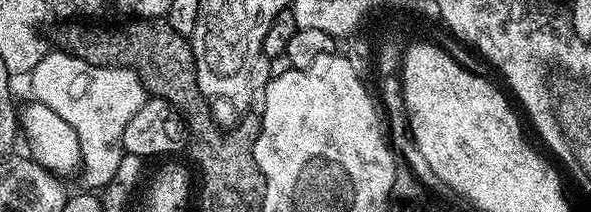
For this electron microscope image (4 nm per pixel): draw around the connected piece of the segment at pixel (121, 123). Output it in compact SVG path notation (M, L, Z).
M60 50L46 51L43 62L35 66L31 73L33 80L32 94L38 101L45 103L48 107L59 114L67 122L68 126L73 126L75 134L78 135L79 146L81 147L81 168L85 172L86 189L101 190L105 184L110 182L115 175L115 170L119 167L120 158L123 153L121 147L121 135L130 118L145 105L147 93L141 85L141 80L132 68L104 68L83 62L83 58L75 58L71 54Z

